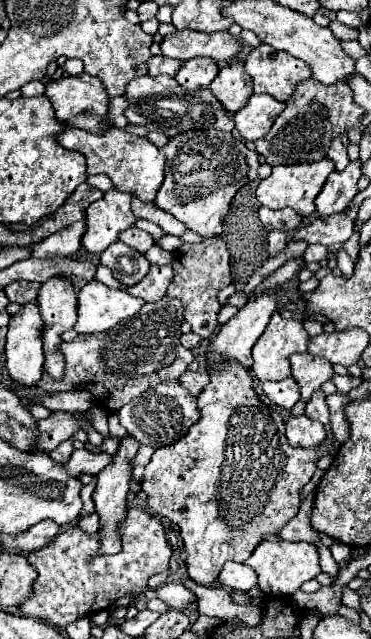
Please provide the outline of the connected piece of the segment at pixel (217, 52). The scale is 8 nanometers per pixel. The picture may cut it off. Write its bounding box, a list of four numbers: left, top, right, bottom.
[160,30,244,62]

